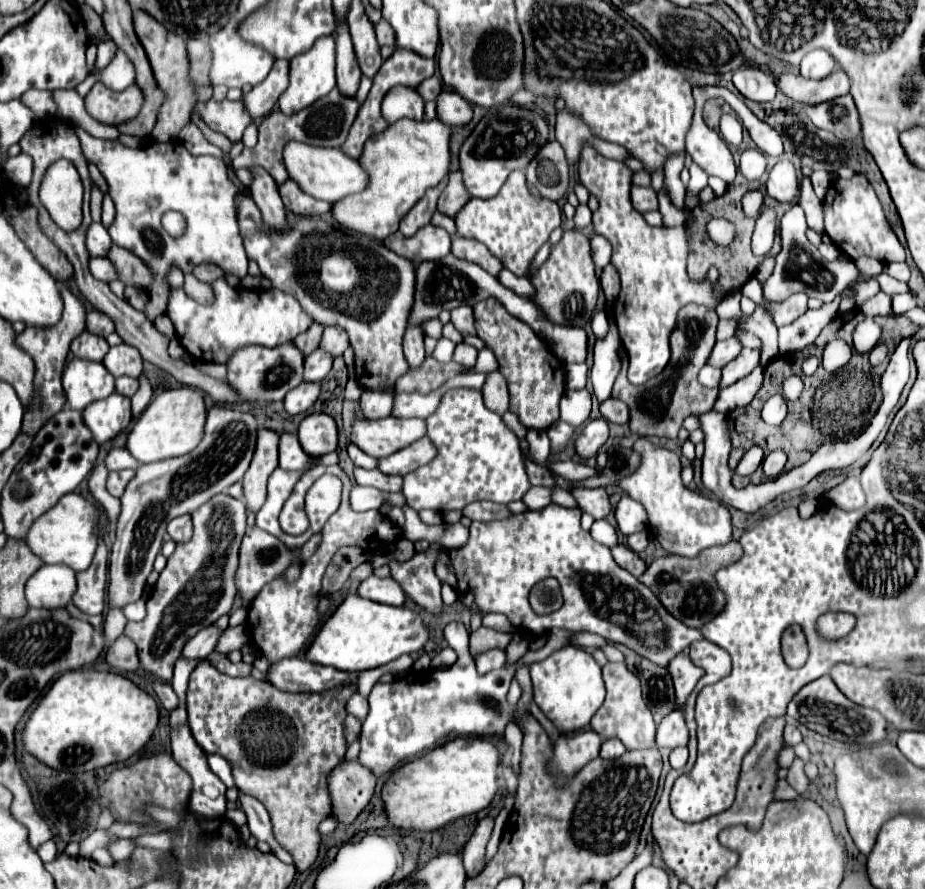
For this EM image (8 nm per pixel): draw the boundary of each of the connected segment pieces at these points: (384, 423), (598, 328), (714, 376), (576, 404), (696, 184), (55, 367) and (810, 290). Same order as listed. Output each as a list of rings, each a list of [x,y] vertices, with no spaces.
[[[357,417],[351,425],[351,443],[357,445],[371,457],[387,457],[415,439],[421,439],[425,427],[419,419],[399,419],[399,417],[383,417],[383,419],[367,419]]]
[[[595,311],[593,319],[591,319],[591,327],[595,331],[595,335],[605,335],[607,331],[607,319],[605,319],[605,311]]]
[[[705,365],[701,371],[699,371],[699,383],[703,387],[717,387],[719,385],[719,379],[721,379],[721,369],[719,367],[709,367]]]
[[[587,389],[581,391],[565,391],[561,399],[561,419],[573,427],[579,427],[587,421],[591,411],[591,393]]]
[[[695,163],[689,165],[689,173],[691,173],[691,181],[687,185],[687,207],[695,207],[699,203],[697,193],[707,185],[707,173]]]
[[[57,281],[57,285],[59,285],[59,291],[63,295],[63,315],[61,315],[59,323],[49,325],[49,327],[33,327],[33,325],[29,325],[17,335],[17,343],[23,349],[29,351],[29,355],[33,357],[33,361],[37,365],[37,375],[35,375],[37,401],[31,407],[31,411],[25,415],[23,429],[21,429],[27,435],[35,435],[41,429],[41,425],[63,407],[65,393],[63,393],[63,387],[61,387],[61,373],[63,373],[63,367],[65,367],[69,345],[77,335],[81,335],[85,331],[85,307],[83,307],[83,303],[67,289],[67,285],[63,281]]]
[[[793,205],[781,219],[781,241],[783,249],[775,257],[777,265],[773,275],[763,283],[763,299],[765,303],[781,303],[793,293],[805,293],[807,297],[817,297],[823,303],[831,303],[845,287],[849,287],[853,281],[859,279],[859,269],[851,259],[835,259],[835,261],[825,261],[817,247],[813,247],[807,237],[807,223],[805,223],[805,213],[799,205]]]

